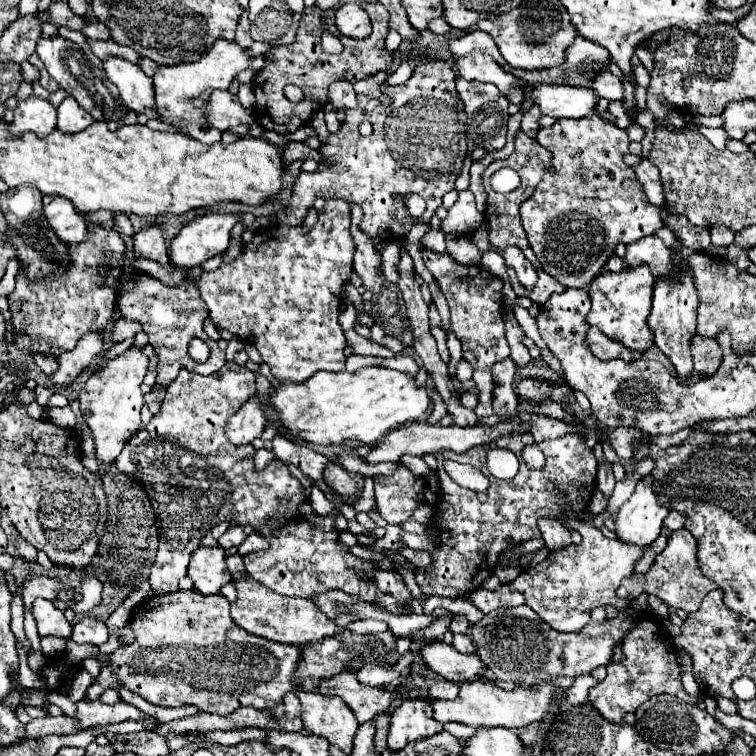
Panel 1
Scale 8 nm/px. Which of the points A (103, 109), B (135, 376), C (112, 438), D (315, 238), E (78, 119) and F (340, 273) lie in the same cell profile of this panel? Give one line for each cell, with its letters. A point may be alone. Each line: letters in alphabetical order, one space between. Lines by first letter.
A
B C
D F
E

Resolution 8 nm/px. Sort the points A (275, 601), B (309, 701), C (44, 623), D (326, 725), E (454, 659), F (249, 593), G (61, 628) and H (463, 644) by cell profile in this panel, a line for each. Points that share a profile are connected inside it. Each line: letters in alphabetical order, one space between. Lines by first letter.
A F
B D
C G
E
H

